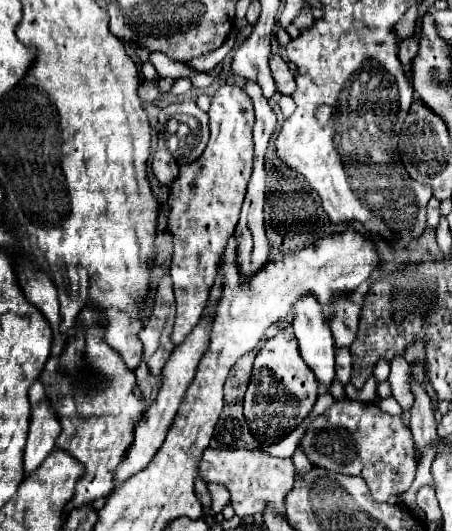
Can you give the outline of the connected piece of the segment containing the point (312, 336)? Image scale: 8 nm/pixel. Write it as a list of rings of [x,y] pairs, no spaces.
[[[304,294],[294,304],[294,336],[300,344],[300,354],[304,362],[312,368],[318,382],[330,388],[336,378],[334,372],[334,338],[330,326],[326,324],[324,308],[318,304],[314,294]]]

